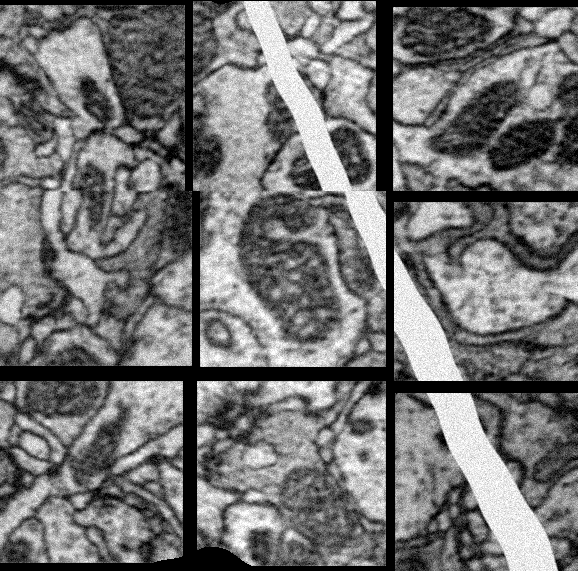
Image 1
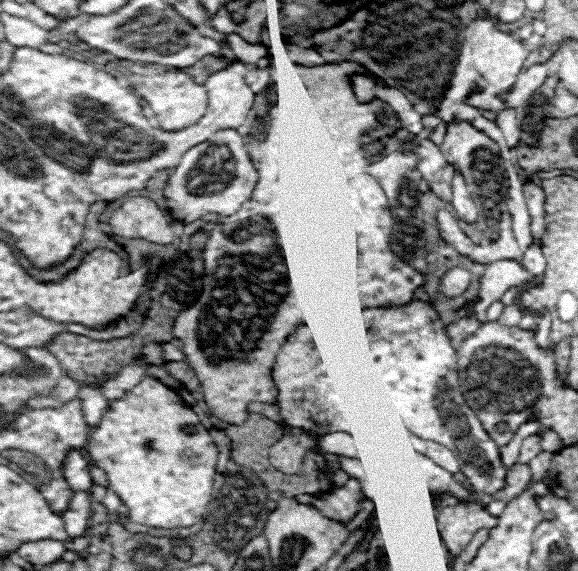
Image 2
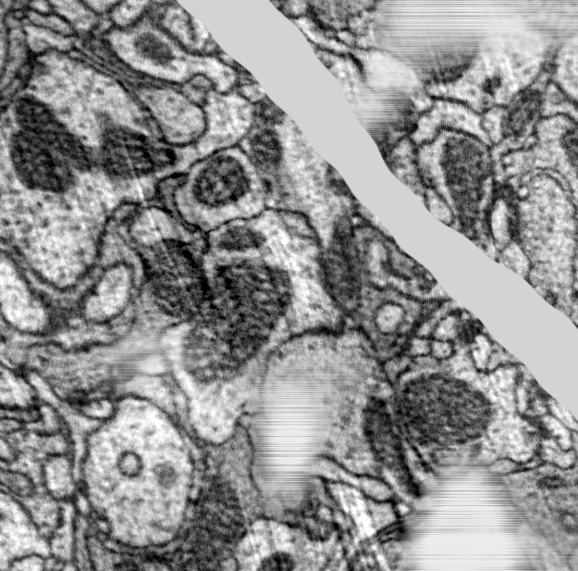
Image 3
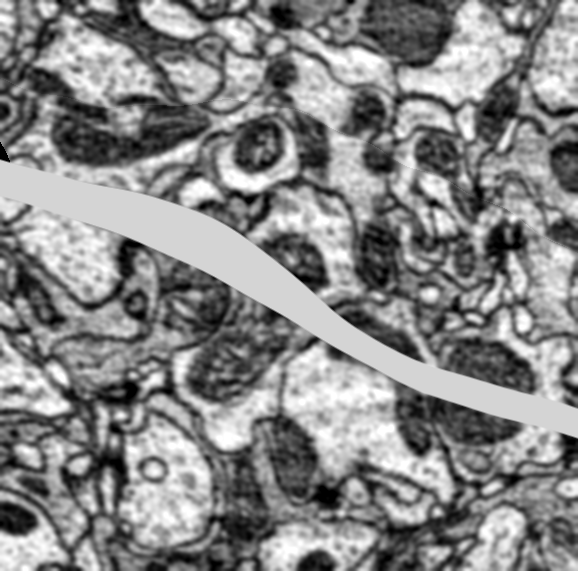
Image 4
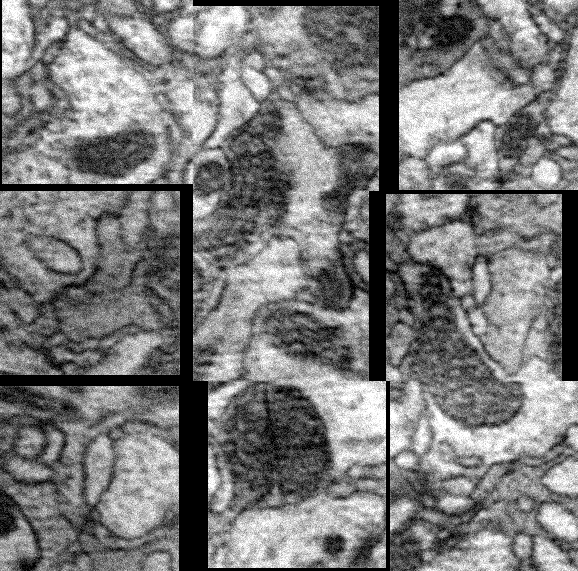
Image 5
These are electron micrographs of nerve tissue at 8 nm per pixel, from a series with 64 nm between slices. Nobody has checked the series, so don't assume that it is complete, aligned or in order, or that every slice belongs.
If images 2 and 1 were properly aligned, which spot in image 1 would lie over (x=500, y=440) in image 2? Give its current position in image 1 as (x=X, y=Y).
(x=69, y=443)

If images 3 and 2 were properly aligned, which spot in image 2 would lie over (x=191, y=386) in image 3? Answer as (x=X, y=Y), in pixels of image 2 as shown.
(x=201, y=378)

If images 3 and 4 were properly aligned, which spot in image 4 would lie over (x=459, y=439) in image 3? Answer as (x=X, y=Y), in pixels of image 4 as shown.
(x=489, y=438)

